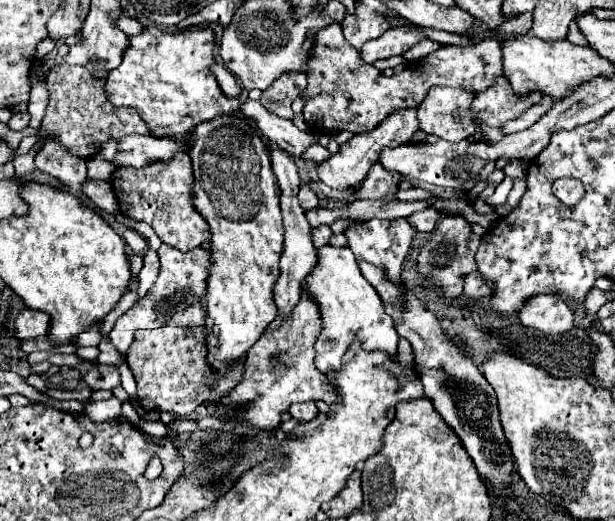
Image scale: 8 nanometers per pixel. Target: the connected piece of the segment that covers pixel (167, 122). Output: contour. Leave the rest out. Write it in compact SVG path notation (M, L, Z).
M145 26L141 36L129 36L131 46L117 70L109 72L107 90L115 106L133 108L153 136L185 136L197 124L215 116L231 116L239 110L239 100L223 94L217 78L209 72L213 64L215 36L211 30L163 32Z

